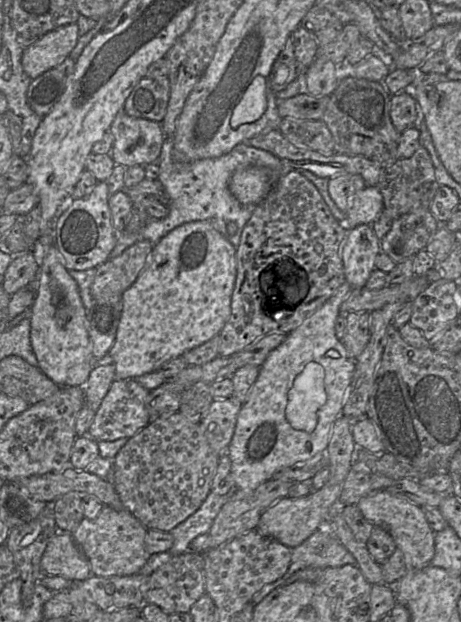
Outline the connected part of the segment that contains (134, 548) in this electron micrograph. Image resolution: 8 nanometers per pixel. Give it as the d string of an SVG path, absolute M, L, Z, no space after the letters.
M104 506L95 519L84 518L71 535L88 558L92 575L111 577L136 575L140 572L150 557L144 544L147 531L148 529L126 509L116 510Z

